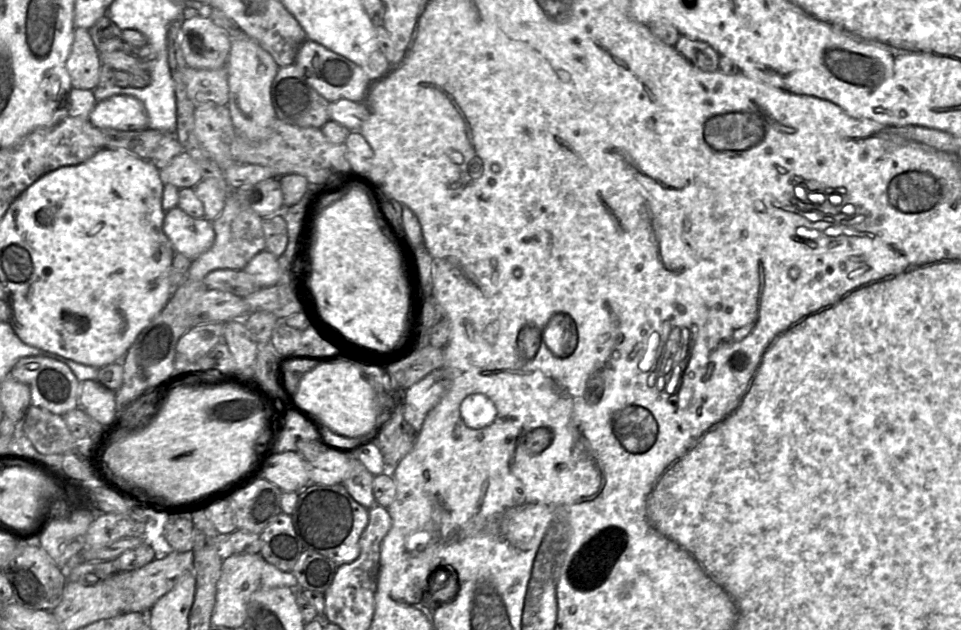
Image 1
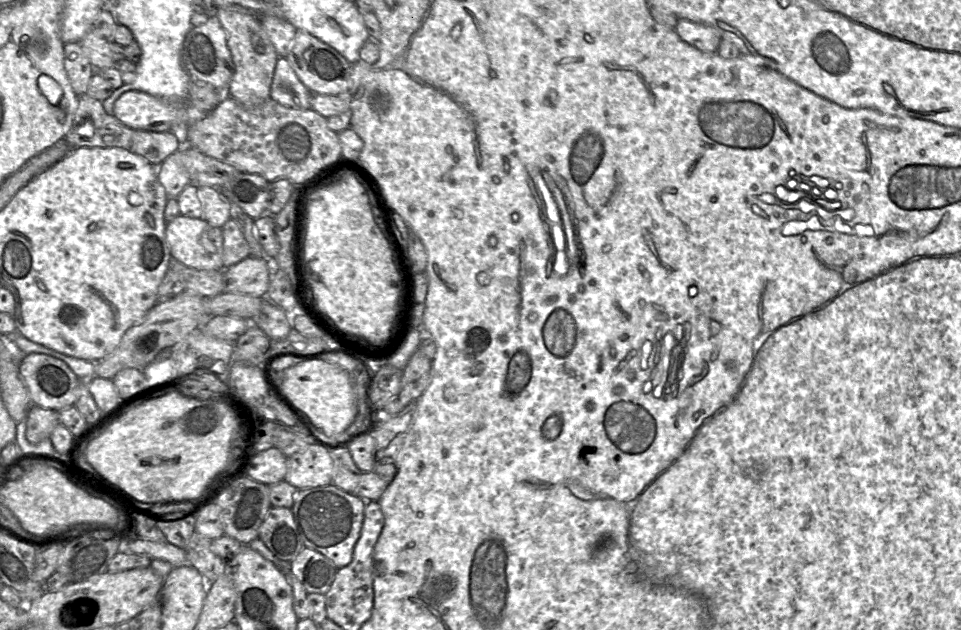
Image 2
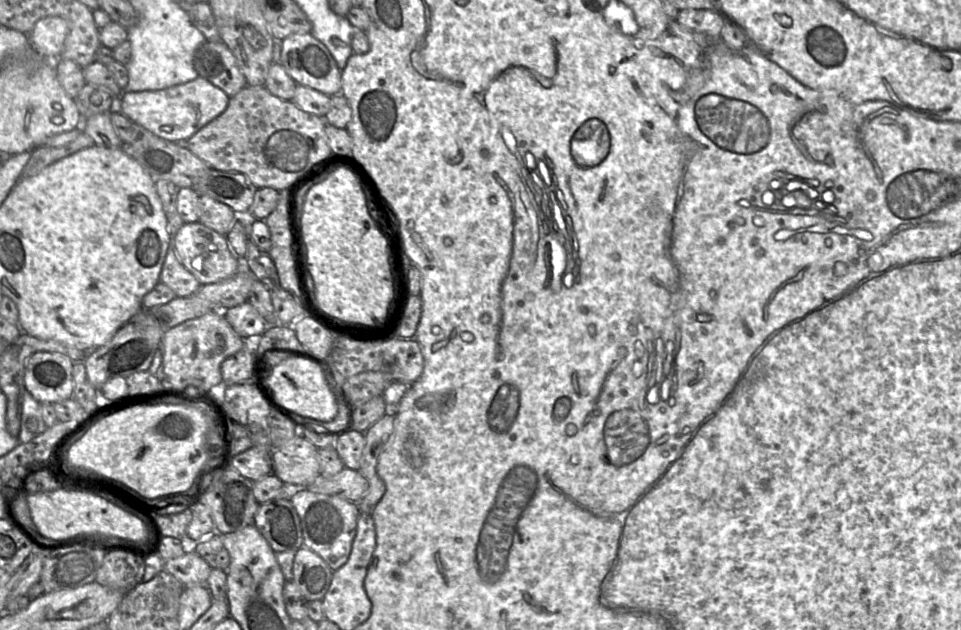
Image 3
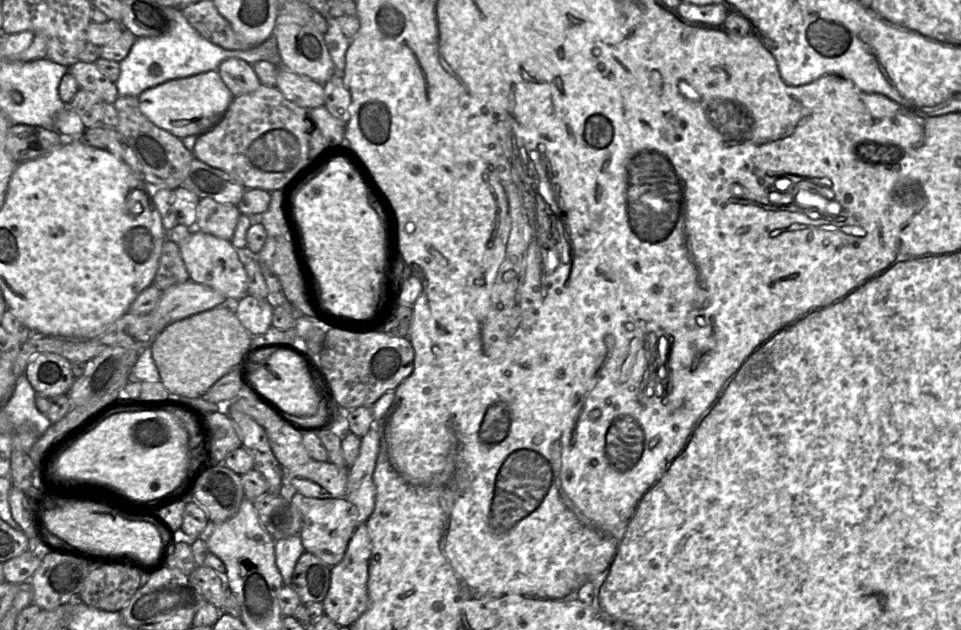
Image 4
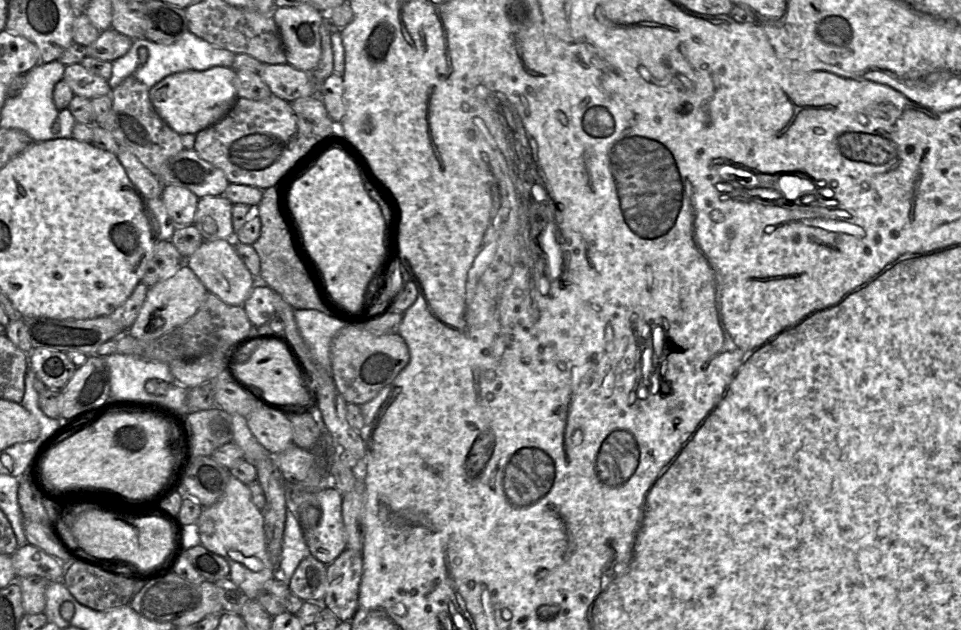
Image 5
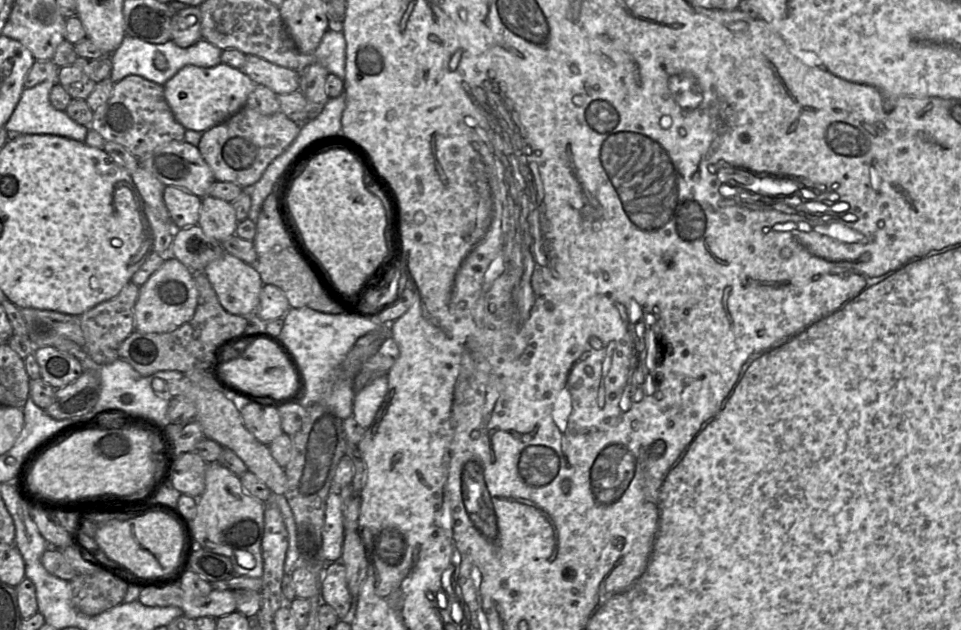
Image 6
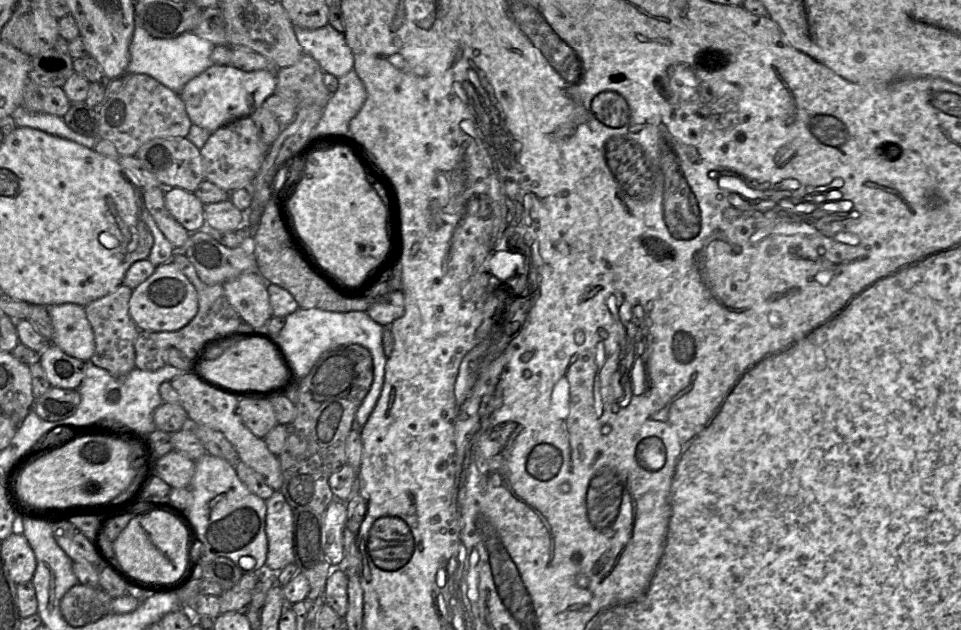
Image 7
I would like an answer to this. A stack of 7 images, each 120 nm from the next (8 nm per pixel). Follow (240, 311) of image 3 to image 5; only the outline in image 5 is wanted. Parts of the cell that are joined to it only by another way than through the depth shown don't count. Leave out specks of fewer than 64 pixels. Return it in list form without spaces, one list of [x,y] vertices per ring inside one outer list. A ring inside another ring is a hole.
[[[257,282],[249,297],[242,305],[253,326],[268,324],[276,315],[273,304],[274,291],[267,285]]]

